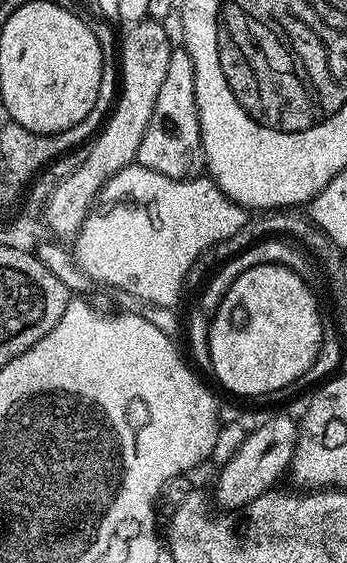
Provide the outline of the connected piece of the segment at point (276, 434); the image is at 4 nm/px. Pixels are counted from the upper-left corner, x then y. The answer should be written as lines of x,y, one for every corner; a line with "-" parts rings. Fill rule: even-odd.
274,415
262,427
256,427
255,430
247,432
240,449
218,469
218,482
214,485
213,496
216,501
216,496
218,496
223,510
245,510
246,506
251,505
260,495
271,492
277,486
274,484
284,477
294,457
298,446
299,428
299,422
295,418
293,421
290,417
275,417

